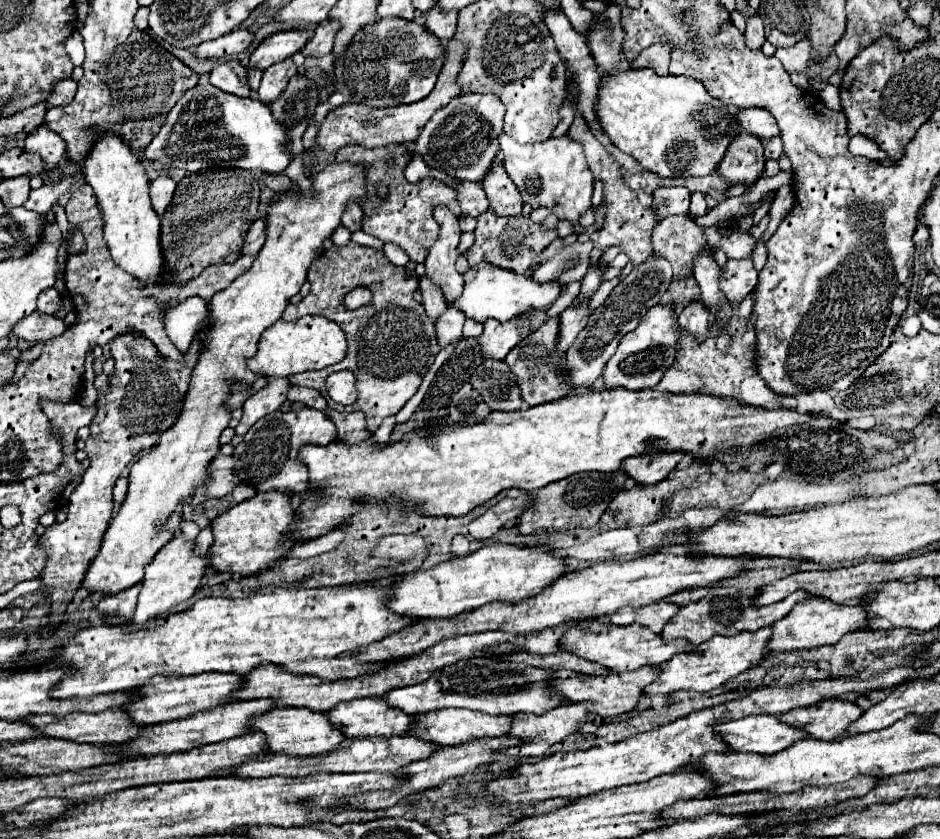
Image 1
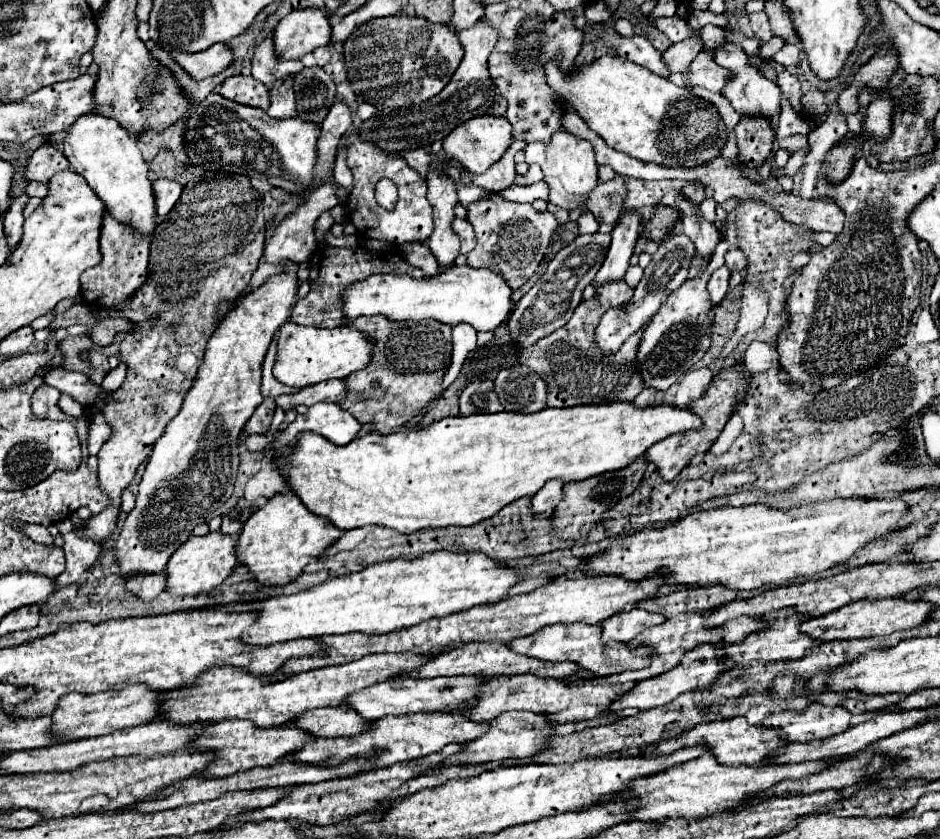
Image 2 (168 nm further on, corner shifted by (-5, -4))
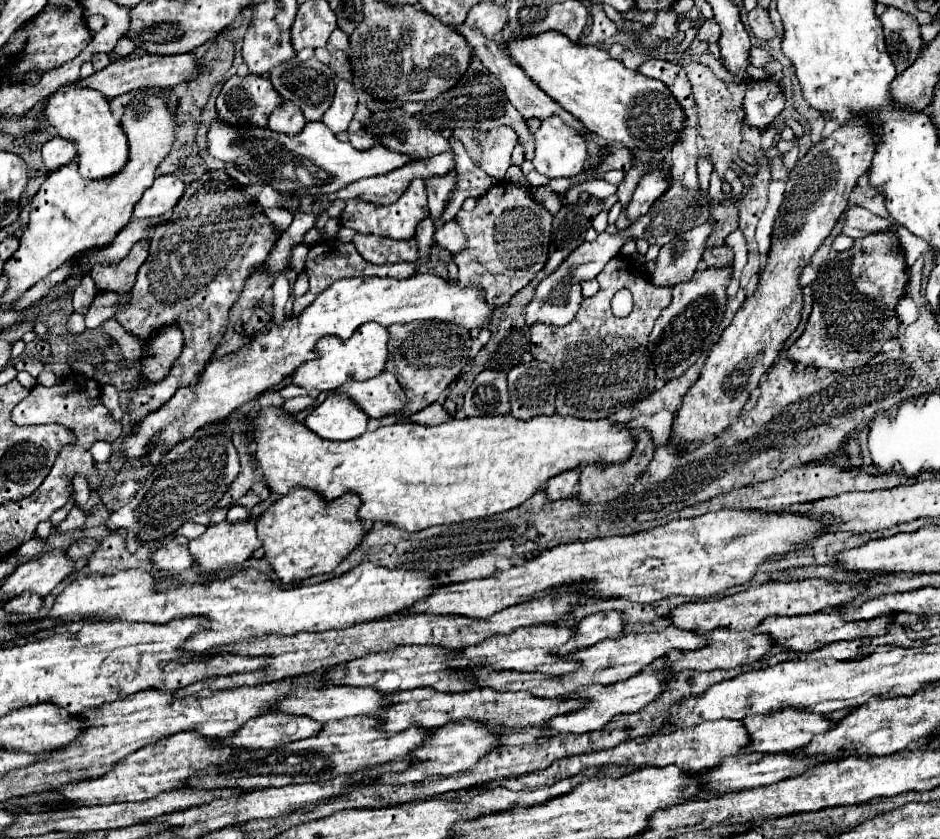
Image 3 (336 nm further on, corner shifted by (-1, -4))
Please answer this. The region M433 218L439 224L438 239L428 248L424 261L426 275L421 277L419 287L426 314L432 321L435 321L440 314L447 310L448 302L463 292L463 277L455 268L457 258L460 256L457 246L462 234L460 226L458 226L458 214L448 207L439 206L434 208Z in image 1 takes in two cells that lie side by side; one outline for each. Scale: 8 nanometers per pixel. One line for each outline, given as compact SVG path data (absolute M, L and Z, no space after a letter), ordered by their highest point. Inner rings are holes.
M448 207L434 208L433 218L439 224L438 239L428 248L425 273L440 287L444 300L449 302L463 292L463 277L455 268L460 256L457 246L462 232L458 214Z
M426 275L421 277L419 287L426 314L432 321L435 321L440 314L447 310L449 303L444 300L440 287L437 287L437 284L431 278L427 278Z

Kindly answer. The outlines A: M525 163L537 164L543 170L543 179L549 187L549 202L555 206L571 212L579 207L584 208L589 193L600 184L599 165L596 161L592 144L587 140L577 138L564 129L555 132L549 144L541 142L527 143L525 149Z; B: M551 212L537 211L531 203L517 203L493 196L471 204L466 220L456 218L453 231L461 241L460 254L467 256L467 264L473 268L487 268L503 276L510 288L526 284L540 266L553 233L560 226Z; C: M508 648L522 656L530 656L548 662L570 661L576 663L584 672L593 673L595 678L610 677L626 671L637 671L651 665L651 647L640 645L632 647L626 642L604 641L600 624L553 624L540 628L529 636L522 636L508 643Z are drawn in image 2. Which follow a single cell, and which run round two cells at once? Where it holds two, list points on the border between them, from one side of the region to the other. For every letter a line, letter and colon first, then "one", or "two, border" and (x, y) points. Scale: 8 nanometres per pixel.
A: one
B: two, border (466, 218), (473, 229), (475, 244), (472, 250), (465, 254)
C: one

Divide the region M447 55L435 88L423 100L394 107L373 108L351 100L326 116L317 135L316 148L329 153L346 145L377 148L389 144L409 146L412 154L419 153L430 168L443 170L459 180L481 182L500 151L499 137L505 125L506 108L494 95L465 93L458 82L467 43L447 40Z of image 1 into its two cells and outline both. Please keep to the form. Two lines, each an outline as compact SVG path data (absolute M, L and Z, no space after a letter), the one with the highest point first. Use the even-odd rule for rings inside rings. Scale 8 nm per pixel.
M451 39L447 40L446 47L447 55L442 71L438 75L435 88L426 98L410 104L382 108L373 108L351 100L349 103L335 108L326 116L318 131L316 148L336 153L339 148L353 144L368 149L389 144L410 146L420 136L434 113L445 108L457 96L462 96L465 93L464 89L459 86L457 78L459 72L462 71L462 65L464 65L467 43Z
M474 92L464 93L462 96L457 96L451 100L450 104L447 104L445 108L441 108L432 115L417 140L410 144L409 151L412 154L419 153L430 168L441 169L448 176L459 180L481 182L498 151L500 151L499 137L503 133L505 114L506 108L497 96Z

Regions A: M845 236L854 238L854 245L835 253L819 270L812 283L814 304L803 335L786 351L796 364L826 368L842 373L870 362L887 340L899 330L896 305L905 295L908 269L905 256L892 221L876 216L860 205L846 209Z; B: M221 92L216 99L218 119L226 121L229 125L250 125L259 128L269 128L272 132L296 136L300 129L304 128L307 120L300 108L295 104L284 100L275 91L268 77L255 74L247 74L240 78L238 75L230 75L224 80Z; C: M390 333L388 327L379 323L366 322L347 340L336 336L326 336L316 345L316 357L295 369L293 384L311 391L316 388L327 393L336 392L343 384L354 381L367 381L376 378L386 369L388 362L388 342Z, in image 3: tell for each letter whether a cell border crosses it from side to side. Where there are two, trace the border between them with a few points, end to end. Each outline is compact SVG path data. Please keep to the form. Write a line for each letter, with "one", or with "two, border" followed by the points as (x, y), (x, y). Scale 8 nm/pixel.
A: two, border (895, 235), (891, 231), (876, 231), (855, 239)
B: two, border (284, 100), (270, 114), (266, 126)
C: one

